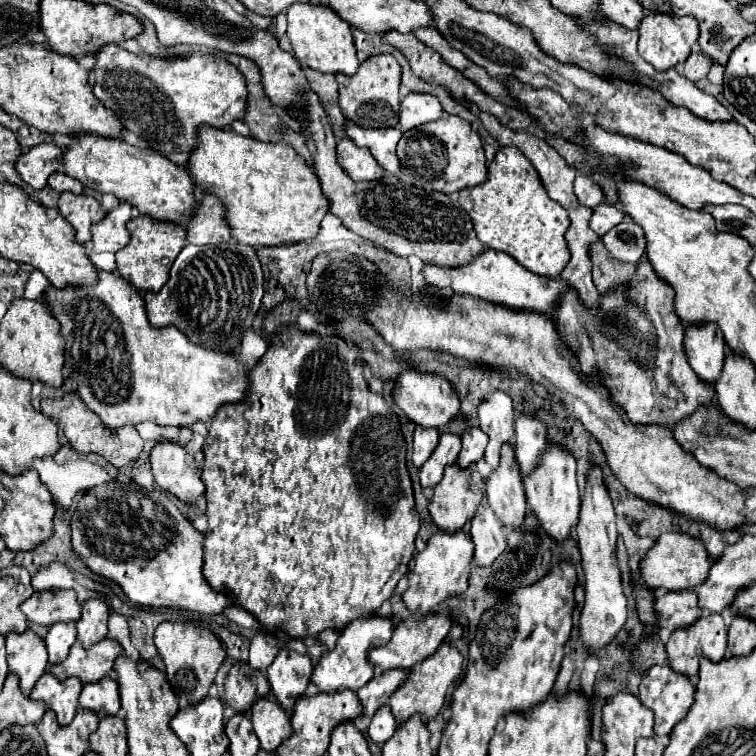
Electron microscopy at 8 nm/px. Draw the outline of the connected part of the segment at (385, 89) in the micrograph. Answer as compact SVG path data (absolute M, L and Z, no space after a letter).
M375 55L359 65L359 71L355 75L337 75L339 83L339 107L345 111L343 115L353 121L359 127L377 129L377 127L395 127L399 123L399 81L401 81L401 67L393 55Z

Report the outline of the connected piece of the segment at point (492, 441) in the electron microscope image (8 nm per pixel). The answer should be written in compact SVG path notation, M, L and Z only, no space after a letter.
M503 391L489 393L477 407L479 427L487 433L489 443L485 449L485 461L495 469L499 465L499 449L503 443L513 439L515 431L515 409L511 399Z

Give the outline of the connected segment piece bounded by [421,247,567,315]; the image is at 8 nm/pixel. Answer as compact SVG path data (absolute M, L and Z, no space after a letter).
M485 247L473 261L469 261L465 265L443 269L443 267L427 263L427 265L423 265L421 273L429 285L435 285L439 289L451 289L453 293L459 293L459 295L471 295L471 297L479 297L479 299L495 303L495 305L503 305L503 307L517 309L517 311L533 311L533 313L541 313L541 315L547 313L559 301L563 291L567 289L565 281L539 277L539 275L523 269L511 255L489 249L489 247Z

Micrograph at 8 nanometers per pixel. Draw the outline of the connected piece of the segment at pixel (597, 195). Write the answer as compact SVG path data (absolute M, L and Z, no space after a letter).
M585 175L575 177L575 195L577 195L579 203L583 203L585 207L591 207L591 209L597 207L599 203L603 203L603 193Z

